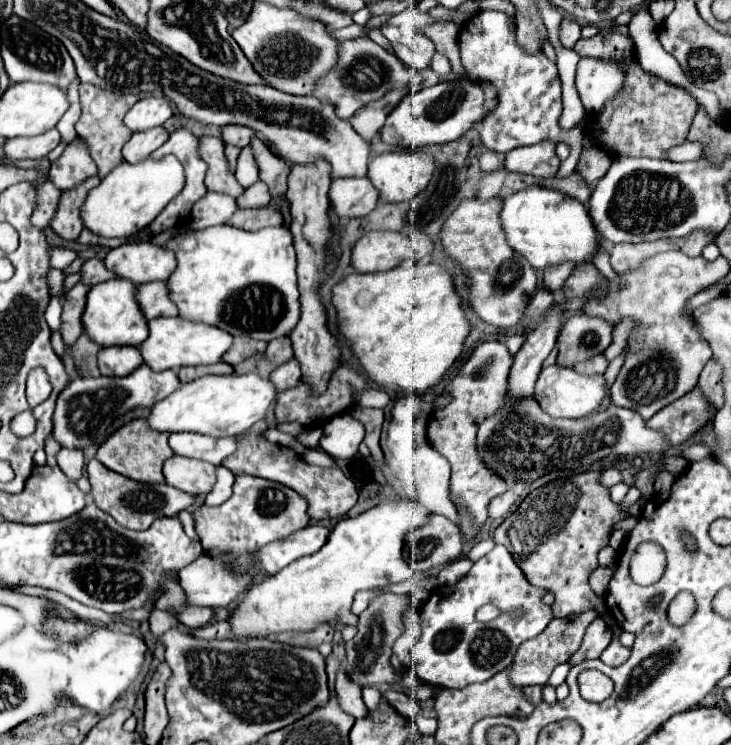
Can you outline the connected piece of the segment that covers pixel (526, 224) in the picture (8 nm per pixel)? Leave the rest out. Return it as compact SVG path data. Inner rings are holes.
M530 186L504 198L500 222L510 248L524 256L532 268L542 270L550 264L560 264L564 260L582 264L588 262L598 250L600 234L590 222L586 206L558 190Z

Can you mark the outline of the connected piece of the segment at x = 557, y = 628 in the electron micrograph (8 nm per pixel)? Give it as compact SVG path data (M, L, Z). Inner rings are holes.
M588 610L576 616L568 616L568 618L552 618L550 624L546 626L546 630L542 634L538 634L538 638L530 638L526 642L522 642L522 646L518 648L518 654L514 656L512 666L508 668L508 678L514 686L524 688L524 686L544 686L548 684L548 678L552 674L552 670L562 664L568 662L570 658L580 647L586 626L590 626L590 622L594 622L594 618L598 618L596 610Z

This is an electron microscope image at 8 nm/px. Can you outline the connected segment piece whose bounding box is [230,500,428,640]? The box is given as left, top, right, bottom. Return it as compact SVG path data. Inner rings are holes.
M386 500L356 518L340 520L332 530L328 542L322 546L322 550L296 558L290 566L282 568L278 574L254 582L244 592L244 596L240 598L240 602L234 606L230 614L232 640L266 638L280 632L310 632L320 624L334 626L336 622L344 622L344 618L350 614L350 606L354 602L356 592L398 584L414 576L414 570L396 568L396 562L402 562L406 534L416 526L424 526L426 522L428 522L428 510L416 502L406 502L406 500Z

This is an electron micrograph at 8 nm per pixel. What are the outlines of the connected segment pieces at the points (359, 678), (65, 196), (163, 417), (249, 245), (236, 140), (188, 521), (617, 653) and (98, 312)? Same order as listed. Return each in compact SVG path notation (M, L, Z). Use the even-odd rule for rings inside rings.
M382 592L376 594L370 606L358 616L358 634L354 640L346 642L346 674L358 682L360 686L366 684L394 684L400 680L400 674L390 666L392 644L402 634L402 620L404 612L412 608L412 600L408 594L392 594ZM398 620L400 620L400 634L398 634Z
M92 176L82 182L82 186L74 190L64 190L56 208L56 214L50 220L50 228L64 240L76 240L78 234L82 232L82 220L80 220L80 206L88 194L90 188L98 186L100 178Z
M258 374L244 376L202 376L178 386L170 396L156 402L148 416L150 428L158 432L198 432L208 436L238 436L262 420L276 402L276 388Z
M210 226L204 230L186 230L164 244L174 250L178 266L166 280L170 300L178 306L178 316L218 326L232 336L248 336L254 340L274 340L286 336L300 318L300 294L296 284L296 252L292 234L286 226L262 228L258 232L246 232L234 226Z
M222 126L222 140L226 144L244 148L244 146L248 146L252 136L254 136L254 130L246 128L246 126Z
M180 512L178 514L178 518L182 520L182 526L184 526L184 532L192 538L192 540L198 540L198 536L196 536L196 530L194 530L194 518L192 518L192 514L190 512Z
M612 626L612 642L610 642L610 646L602 652L602 656L600 656L600 660L604 662L604 664L608 664L608 666L620 666L620 664L624 664L628 658L630 658L630 648L624 648L622 644L620 644L620 634L622 634L622 628L620 626Z
M112 278L108 282L92 286L86 296L86 308L82 314L84 334L88 334L98 346L138 346L144 342L148 336L148 326L134 300L134 294L136 284L122 278Z

